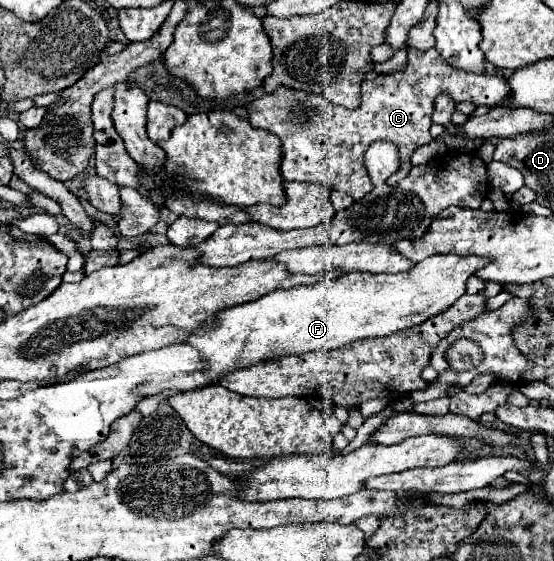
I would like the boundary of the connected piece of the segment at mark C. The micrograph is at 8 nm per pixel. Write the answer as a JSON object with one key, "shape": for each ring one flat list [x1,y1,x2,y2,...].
{"shape":[[409,48,407,64,401,70,381,74,375,80,365,80,361,84,359,108,349,110,331,104,325,96,283,86,253,100,245,108,253,128,263,128,281,140,281,176,285,180,319,182,333,190,345,192,353,200,359,200,373,188,369,172,363,164,363,156,369,144,381,140,397,146,401,166,387,180,387,184,393,186,409,174,411,154,419,146,433,140,429,136,431,112,439,94,449,94,455,104,469,100,477,106,497,106,507,98,507,92,509,86,501,76,471,74,451,68,435,48,429,48,427,52]]}

